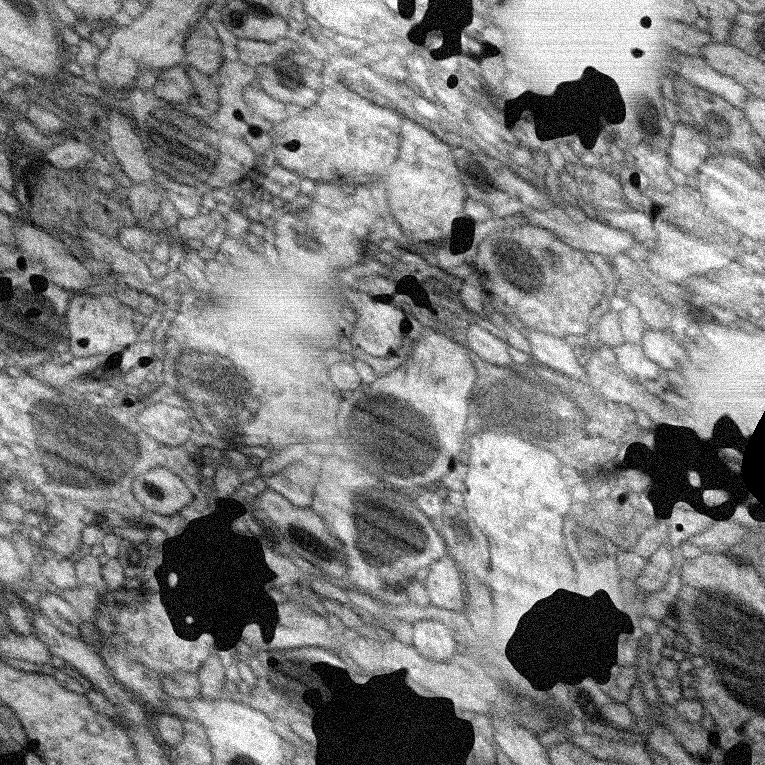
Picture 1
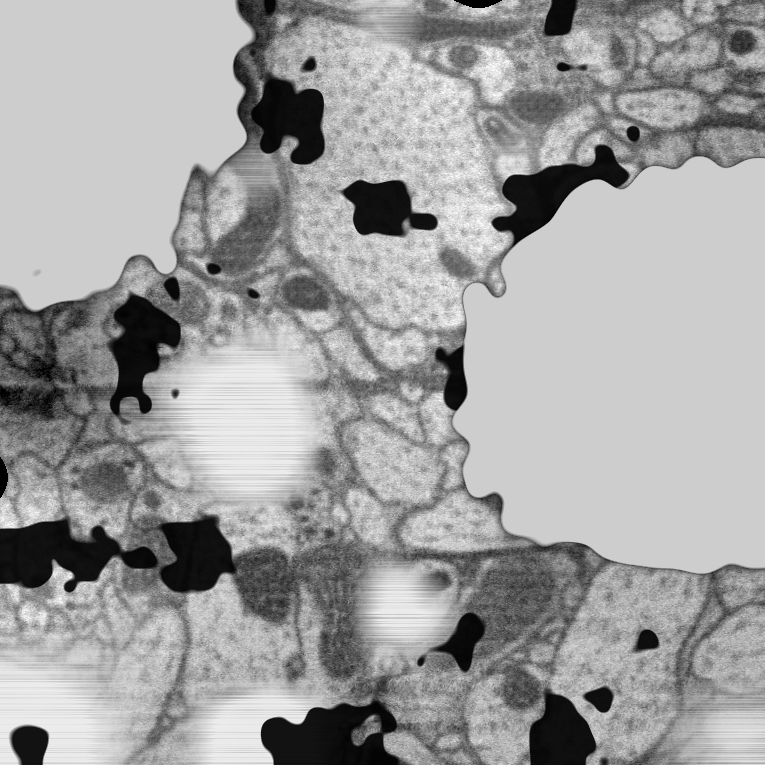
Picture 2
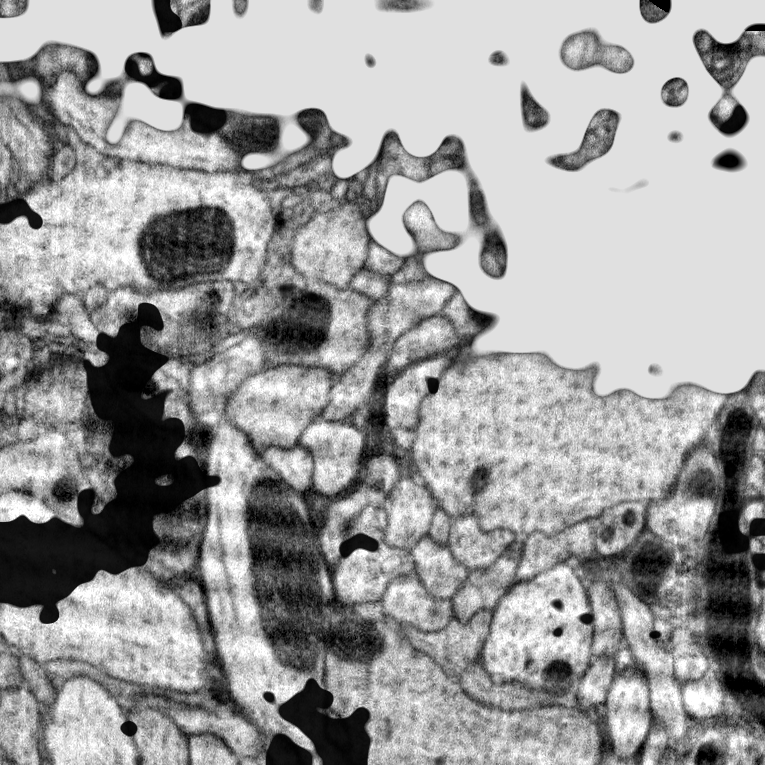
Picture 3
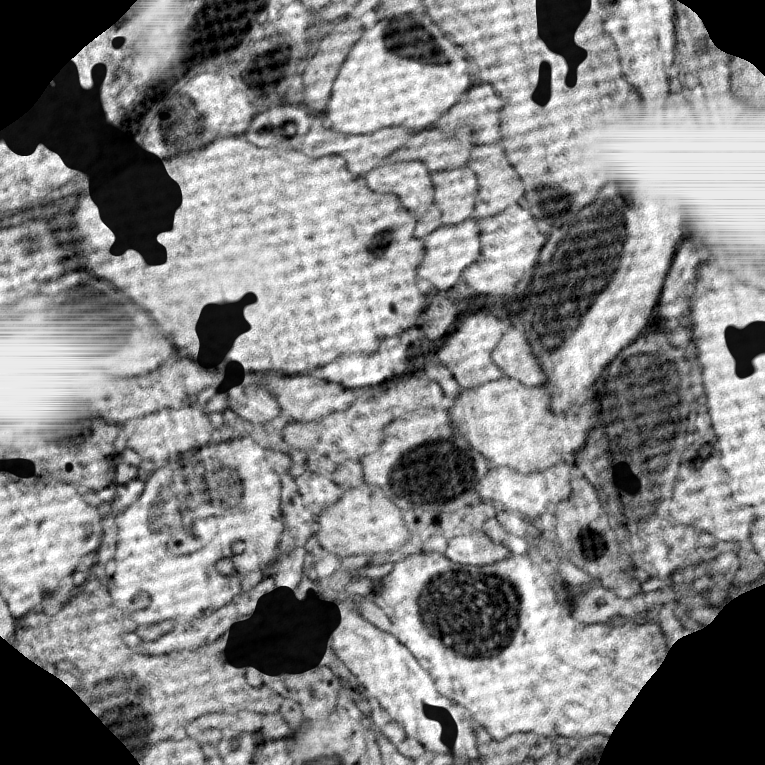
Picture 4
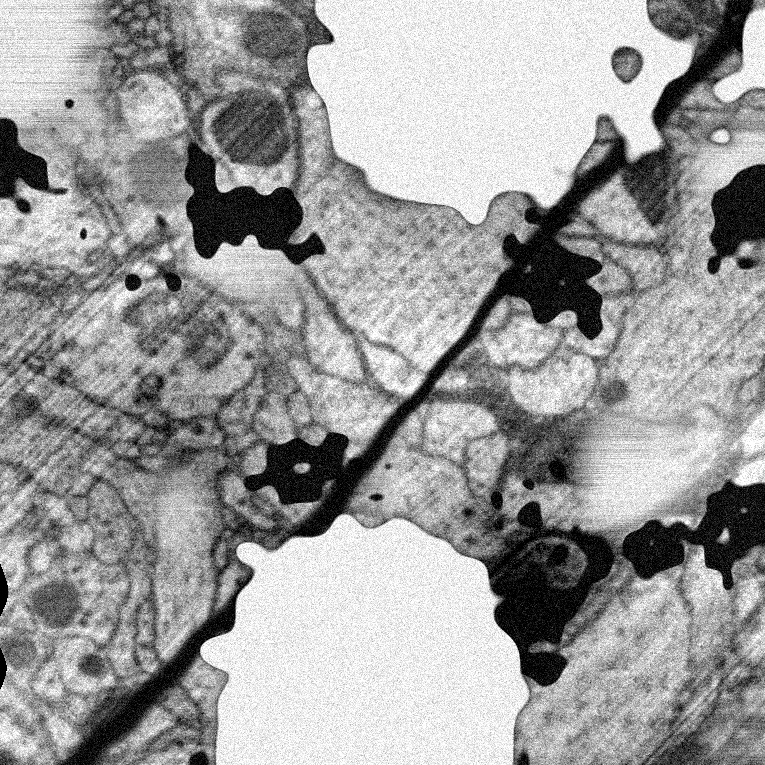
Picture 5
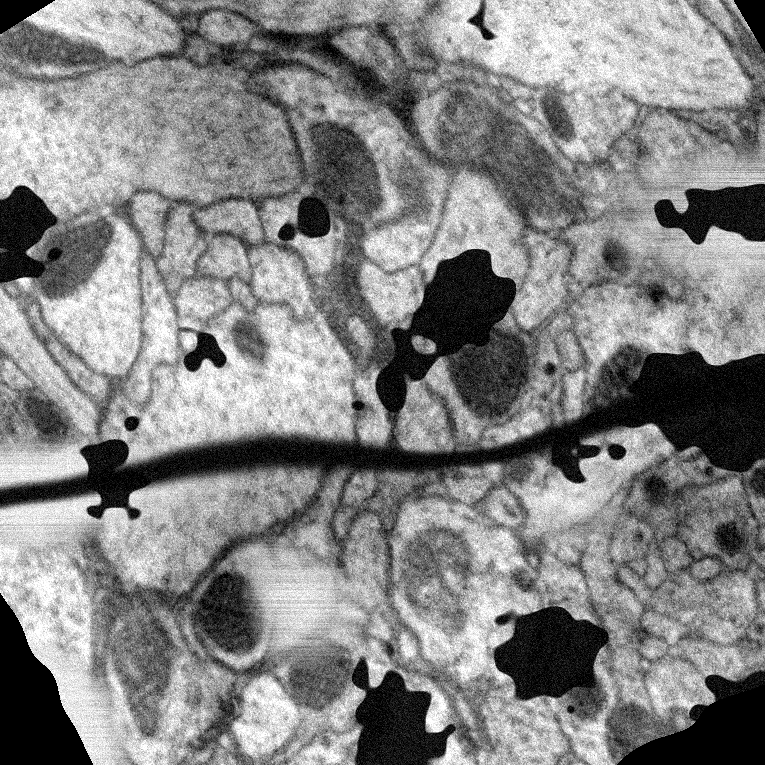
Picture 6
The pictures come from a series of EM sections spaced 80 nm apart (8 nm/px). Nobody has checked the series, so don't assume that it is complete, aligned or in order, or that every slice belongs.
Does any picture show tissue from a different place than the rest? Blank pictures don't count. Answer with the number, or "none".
1

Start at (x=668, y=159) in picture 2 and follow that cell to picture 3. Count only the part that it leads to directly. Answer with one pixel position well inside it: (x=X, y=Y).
(x=476, y=683)

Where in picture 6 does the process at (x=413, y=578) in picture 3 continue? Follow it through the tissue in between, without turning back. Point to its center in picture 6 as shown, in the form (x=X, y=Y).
(x=242, y=218)

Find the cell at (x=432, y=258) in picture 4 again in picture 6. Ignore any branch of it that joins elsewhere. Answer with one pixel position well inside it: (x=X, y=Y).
(x=278, y=274)

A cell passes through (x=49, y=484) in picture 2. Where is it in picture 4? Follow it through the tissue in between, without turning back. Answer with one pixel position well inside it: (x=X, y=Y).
(x=329, y=756)

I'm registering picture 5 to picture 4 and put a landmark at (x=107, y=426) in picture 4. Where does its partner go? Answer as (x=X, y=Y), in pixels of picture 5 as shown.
(x=181, y=208)

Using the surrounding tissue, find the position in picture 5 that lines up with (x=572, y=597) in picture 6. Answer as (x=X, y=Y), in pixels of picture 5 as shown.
(x=92, y=432)

